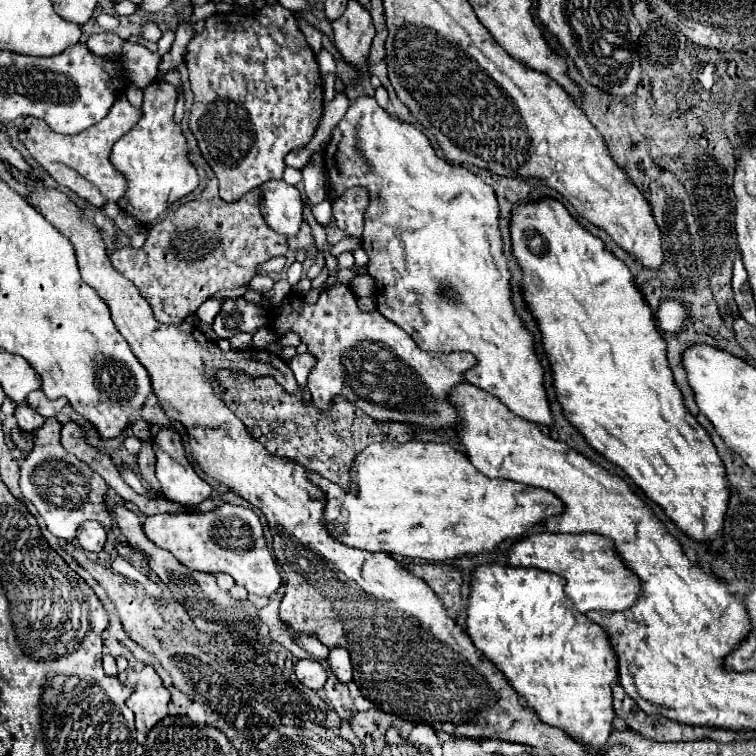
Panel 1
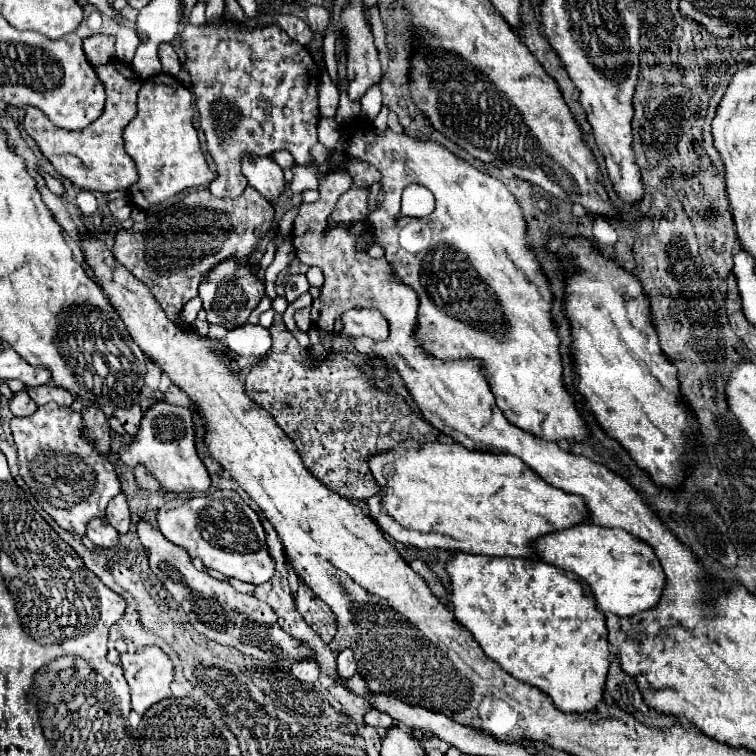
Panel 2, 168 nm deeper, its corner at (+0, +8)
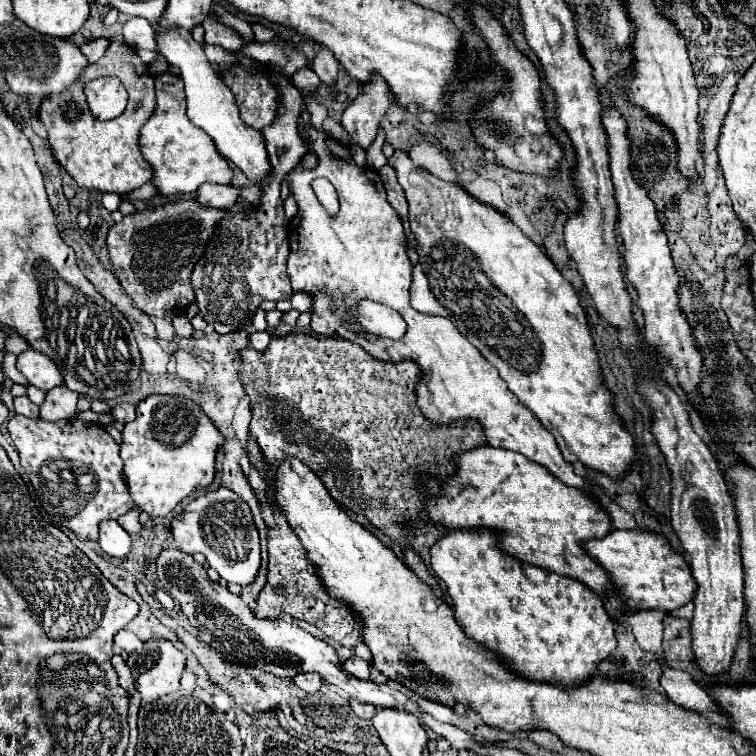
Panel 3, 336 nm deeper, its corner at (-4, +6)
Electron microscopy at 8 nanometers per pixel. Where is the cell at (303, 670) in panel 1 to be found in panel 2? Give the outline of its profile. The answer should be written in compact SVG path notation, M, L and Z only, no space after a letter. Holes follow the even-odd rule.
M304 660L304 662L294 662L292 664L292 676L298 678L300 682L316 682L320 676L320 668L314 660Z

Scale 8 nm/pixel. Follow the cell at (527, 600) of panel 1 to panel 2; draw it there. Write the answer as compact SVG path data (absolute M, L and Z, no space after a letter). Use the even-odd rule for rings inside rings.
M452 554L452 558L448 558L446 562L446 572L450 576L450 588L452 588L450 600L454 604L454 618L456 622L460 622L460 626L464 626L474 636L474 640L480 644L482 652L490 660L496 660L496 664L500 664L500 668L504 668L516 680L522 680L546 692L562 712L590 712L596 708L596 704L602 700L602 694L604 694L606 674L610 666L610 644L608 644L608 630L606 630L604 614L600 614L600 610L596 608L596 598L592 596L590 588L580 578L576 578L572 572L566 572L562 568L556 568L552 564L544 564L538 560L488 558L488 556L476 556L476 554Z

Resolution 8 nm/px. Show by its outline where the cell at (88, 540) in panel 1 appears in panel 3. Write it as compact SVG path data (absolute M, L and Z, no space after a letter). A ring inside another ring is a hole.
M104 520L100 522L98 544L106 554L124 558L130 552L130 534L116 520Z

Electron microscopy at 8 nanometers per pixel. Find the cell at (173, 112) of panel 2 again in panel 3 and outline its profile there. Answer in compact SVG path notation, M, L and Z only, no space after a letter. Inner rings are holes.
M176 74L156 76L156 108L154 114L140 130L140 152L152 166L152 184L160 196L194 194L204 182L230 184L232 170L228 162L218 154L212 138L198 126L194 126L186 114L184 84Z

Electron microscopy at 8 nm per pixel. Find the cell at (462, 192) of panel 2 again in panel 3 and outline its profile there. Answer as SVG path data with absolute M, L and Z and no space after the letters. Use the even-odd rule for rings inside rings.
M396 150L392 158L388 158L386 162L388 166L392 166L398 174L398 184L404 188L406 192L406 200L410 204L410 214L408 214L408 220L410 220L410 230L416 238L416 252L418 252L418 262L414 266L414 272L412 272L412 306L424 314L436 314L436 316L444 316L448 318L464 338L468 338L478 350L480 354L492 364L498 368L502 380L508 384L510 392L520 400L522 406L526 406L538 420L540 424L546 428L546 430L556 430L568 450L584 464L584 466L590 466L594 470L600 470L600 472L606 472L610 476L618 476L618 474L624 474L632 460L636 458L634 454L634 440L632 436L626 432L622 420L614 414L612 410L612 396L608 394L606 386L602 384L602 376L600 376L600 366L598 366L598 358L596 358L596 350L594 350L594 342L592 342L592 336L590 336L590 326L586 322L586 316L584 316L584 310L580 306L580 300L578 300L578 294L574 292L572 284L556 270L556 266L552 264L552 260L546 256L544 248L538 246L528 234L524 234L512 220L506 212L500 212L496 210L494 206L486 204L486 202L480 202L476 198L472 198L462 186L454 184L454 182L444 182L440 180L438 176L418 168L412 158L408 156L408 152L404 150Z

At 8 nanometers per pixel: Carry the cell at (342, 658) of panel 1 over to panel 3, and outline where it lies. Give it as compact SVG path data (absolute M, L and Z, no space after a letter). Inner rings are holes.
M350 656L350 658L344 662L344 668L346 668L352 676L356 676L356 678L360 678L360 680L368 680L368 676L370 676L370 664L368 664L366 660L358 658L358 656Z

